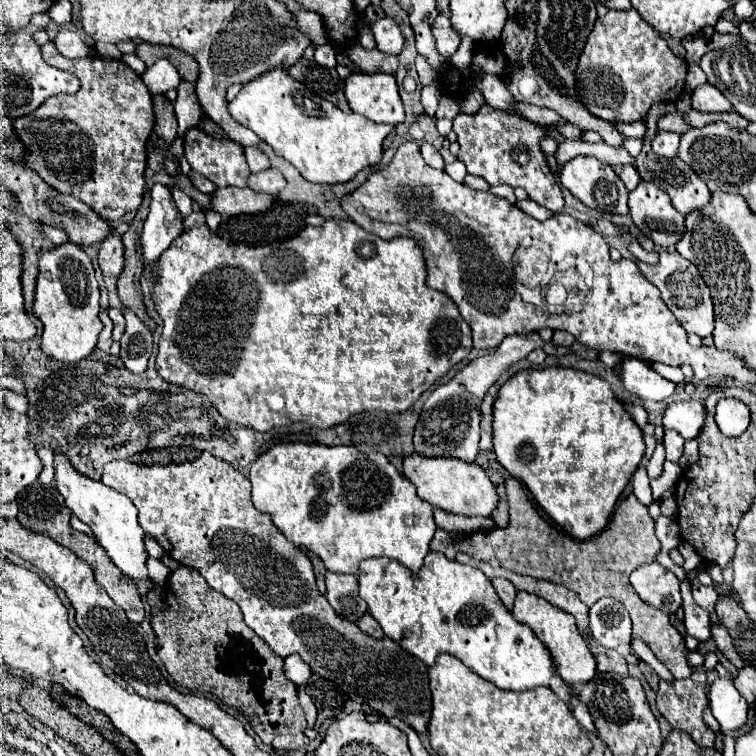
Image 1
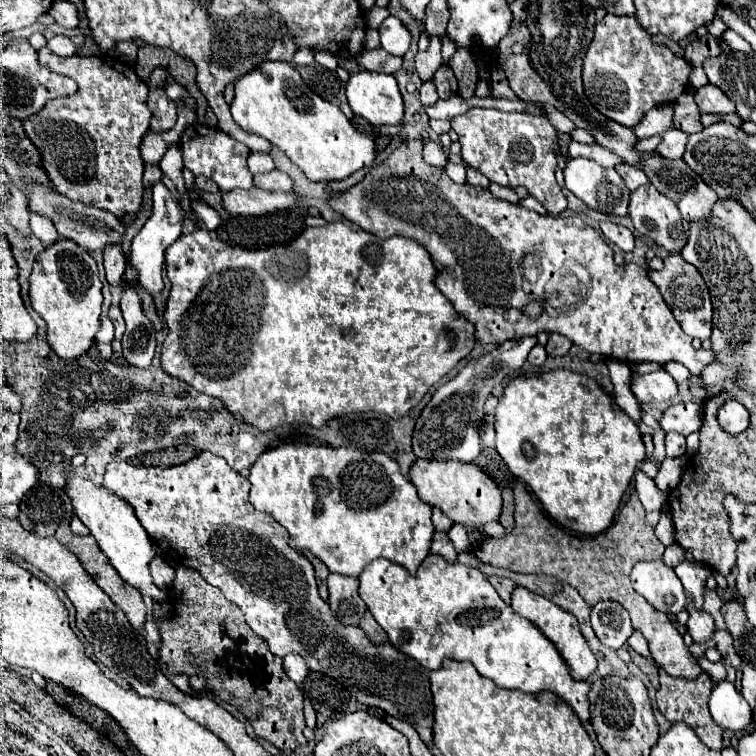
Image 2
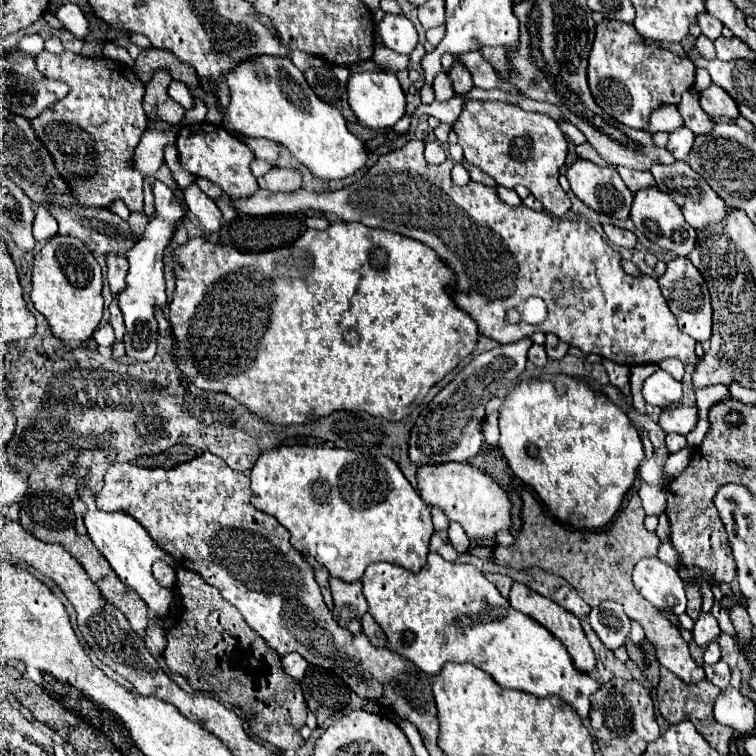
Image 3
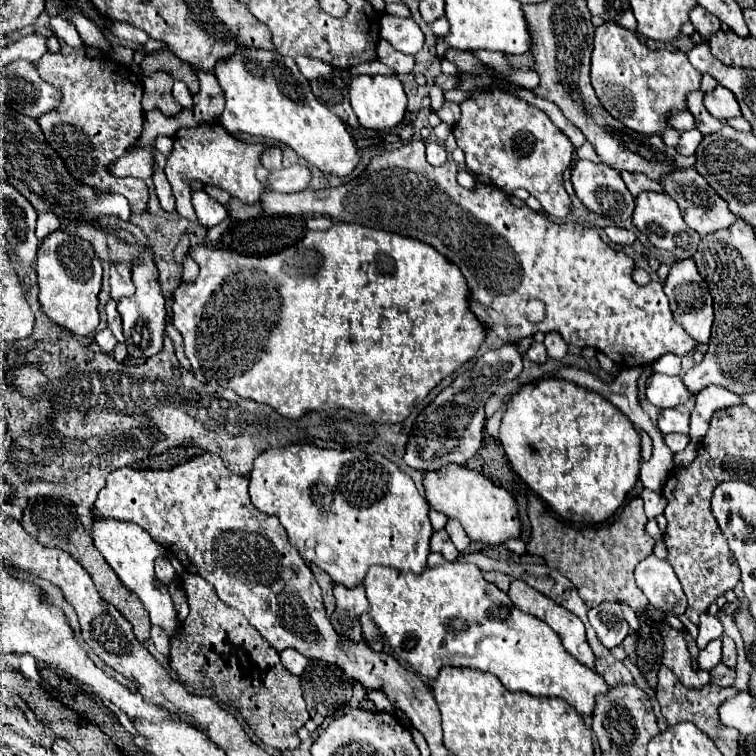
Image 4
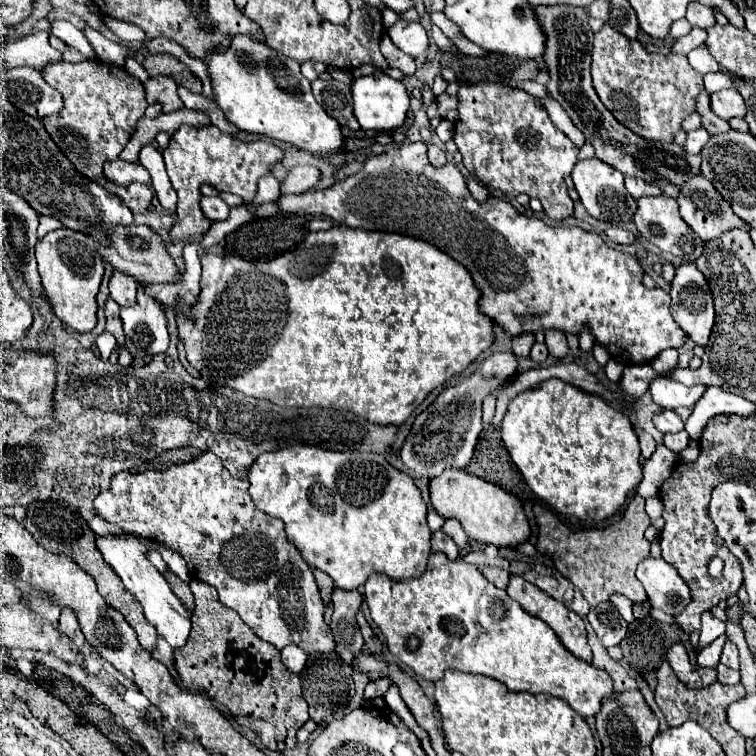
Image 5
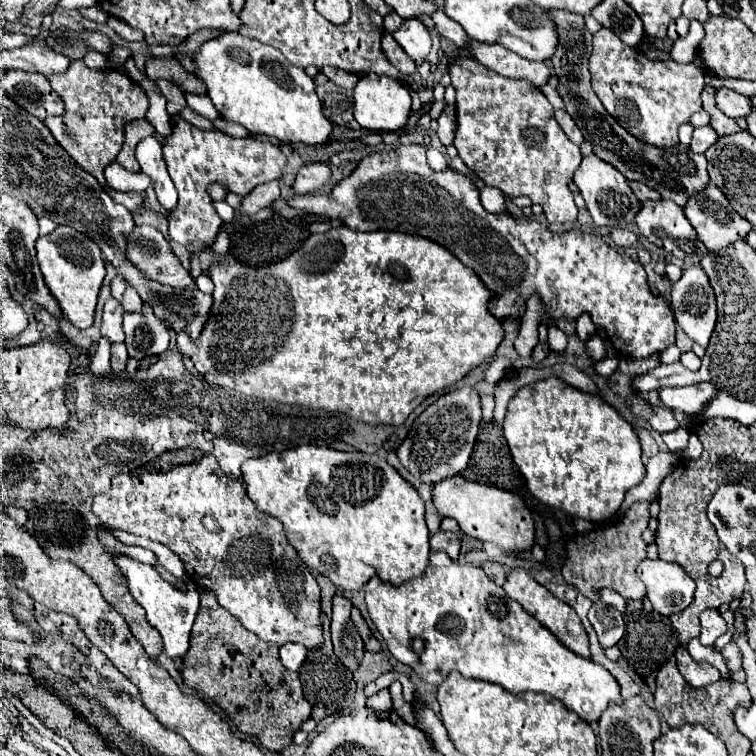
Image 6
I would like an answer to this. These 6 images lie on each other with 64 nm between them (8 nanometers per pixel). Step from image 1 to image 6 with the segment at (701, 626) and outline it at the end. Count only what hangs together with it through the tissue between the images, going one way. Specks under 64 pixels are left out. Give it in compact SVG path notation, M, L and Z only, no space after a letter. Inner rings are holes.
M708 610L700 616L702 620L702 632L700 632L700 642L704 646L712 646L716 642L718 636L722 636L724 632L728 632L728 626L724 622L724 618L720 616L718 610Z

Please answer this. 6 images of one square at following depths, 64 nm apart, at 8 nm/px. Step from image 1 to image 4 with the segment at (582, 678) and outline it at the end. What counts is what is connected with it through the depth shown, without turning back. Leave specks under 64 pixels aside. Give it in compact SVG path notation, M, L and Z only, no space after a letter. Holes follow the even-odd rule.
M512 580L508 592L512 604L526 614L536 616L538 620L546 622L562 640L564 648L584 666L594 668L594 652L586 642L586 632L582 620L550 600L548 596L540 594L538 590L530 588L522 580Z

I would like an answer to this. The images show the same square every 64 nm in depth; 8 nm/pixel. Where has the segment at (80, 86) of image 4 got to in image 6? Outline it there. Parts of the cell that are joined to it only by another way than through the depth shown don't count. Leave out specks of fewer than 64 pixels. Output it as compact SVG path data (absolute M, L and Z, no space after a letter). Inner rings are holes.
M72 60L70 64L72 66L68 66L64 74L48 76L52 90L58 90L66 110L60 118L48 118L44 124L56 142L74 158L74 162L106 188L104 168L116 160L124 144L124 124L144 118L148 110L148 96L140 84L124 72L114 72L114 68L104 68L108 72L98 72L84 66L82 60ZM108 188L108 194L110 194L118 204L124 204L128 210L136 210L140 204L144 204L146 198L145 192L116 192L116 190L110 190L110 188Z

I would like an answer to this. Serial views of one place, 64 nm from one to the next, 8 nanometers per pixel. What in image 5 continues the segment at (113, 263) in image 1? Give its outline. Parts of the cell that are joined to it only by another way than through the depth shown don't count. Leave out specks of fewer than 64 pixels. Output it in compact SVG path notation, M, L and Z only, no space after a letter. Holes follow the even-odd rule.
M114 270L112 278L110 278L110 298L116 300L120 306L124 304L132 304L132 300L136 298L136 278L124 272Z

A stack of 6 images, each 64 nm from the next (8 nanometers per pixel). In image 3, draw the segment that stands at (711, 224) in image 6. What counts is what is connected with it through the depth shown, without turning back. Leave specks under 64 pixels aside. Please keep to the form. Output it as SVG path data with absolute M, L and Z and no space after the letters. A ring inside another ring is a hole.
M674 162L674 164L652 164L650 174L656 180L656 188L664 194L668 194L682 210L686 222L692 228L706 228L708 224L720 222L726 218L726 204L724 200L720 200L720 196L704 182L704 178L698 176L698 172L694 172L686 162Z

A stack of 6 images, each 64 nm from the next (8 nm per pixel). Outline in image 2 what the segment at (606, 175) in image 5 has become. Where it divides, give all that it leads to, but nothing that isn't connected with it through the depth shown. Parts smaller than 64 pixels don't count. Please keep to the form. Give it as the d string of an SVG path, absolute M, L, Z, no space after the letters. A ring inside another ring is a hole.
M572 158L566 162L564 168L564 186L592 210L598 210L602 214L612 214L612 216L628 214L630 190L626 188L622 176L614 168L602 168L600 164L588 158Z

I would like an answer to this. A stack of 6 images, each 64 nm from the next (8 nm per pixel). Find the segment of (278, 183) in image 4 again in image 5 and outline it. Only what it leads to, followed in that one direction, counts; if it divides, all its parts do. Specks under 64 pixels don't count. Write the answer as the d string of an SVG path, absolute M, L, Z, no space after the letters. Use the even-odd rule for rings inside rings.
M294 166L288 176L280 182L282 194L302 194L312 190L314 184L320 180L320 172L314 166Z

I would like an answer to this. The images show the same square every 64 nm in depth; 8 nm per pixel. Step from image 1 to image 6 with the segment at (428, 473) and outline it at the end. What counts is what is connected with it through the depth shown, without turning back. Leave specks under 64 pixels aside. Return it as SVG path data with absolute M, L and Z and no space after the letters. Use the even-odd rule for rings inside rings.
M450 476L432 486L434 506L440 516L458 520L460 530L480 542L494 542L506 552L524 552L534 544L534 520L524 500L496 486Z

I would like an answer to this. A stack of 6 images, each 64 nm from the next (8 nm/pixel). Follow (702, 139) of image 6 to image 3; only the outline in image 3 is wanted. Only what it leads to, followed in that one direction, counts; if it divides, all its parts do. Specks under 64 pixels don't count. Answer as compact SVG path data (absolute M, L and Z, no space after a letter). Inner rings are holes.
M676 128L670 132L670 140L666 144L666 150L676 156L676 160L686 160L688 152L692 150L694 134L688 132L688 128Z

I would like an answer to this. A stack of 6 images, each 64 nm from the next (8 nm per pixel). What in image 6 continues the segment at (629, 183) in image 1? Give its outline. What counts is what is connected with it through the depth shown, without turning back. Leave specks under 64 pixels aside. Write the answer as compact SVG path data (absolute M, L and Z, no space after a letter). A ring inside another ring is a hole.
M630 182L630 188L634 192L634 196L640 200L640 202L646 202L646 200L656 200L660 198L660 194L652 188L648 188L646 184L640 184L640 182Z

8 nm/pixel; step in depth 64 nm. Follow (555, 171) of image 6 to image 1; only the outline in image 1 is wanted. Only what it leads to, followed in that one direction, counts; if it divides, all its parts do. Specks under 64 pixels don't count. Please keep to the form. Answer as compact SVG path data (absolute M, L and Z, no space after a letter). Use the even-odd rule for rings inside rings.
M482 106L478 114L458 114L454 118L454 132L458 136L460 152L458 160L466 166L468 174L484 178L490 186L508 184L512 188L524 188L528 196L538 202L540 206L560 212L564 206L562 192L552 176L546 156L540 150L540 138L546 136L546 130L538 124L532 124L520 116L512 116L490 106Z

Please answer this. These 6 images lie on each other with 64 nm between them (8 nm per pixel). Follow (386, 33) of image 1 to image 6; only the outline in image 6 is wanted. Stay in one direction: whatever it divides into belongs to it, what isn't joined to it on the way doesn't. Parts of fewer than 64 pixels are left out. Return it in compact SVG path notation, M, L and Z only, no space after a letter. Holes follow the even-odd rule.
M404 20L402 26L392 34L394 40L402 46L402 50L416 62L424 60L430 52L430 32L420 20Z

